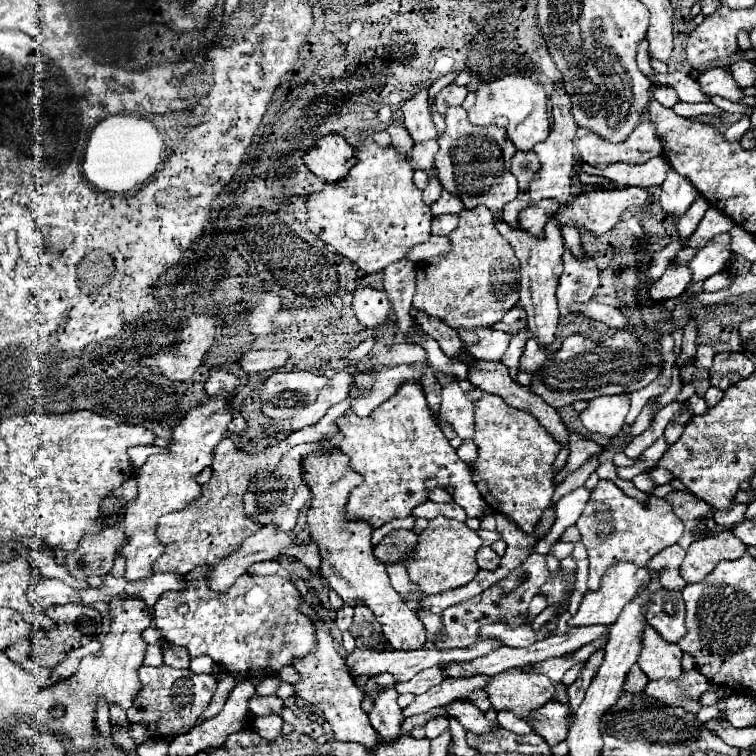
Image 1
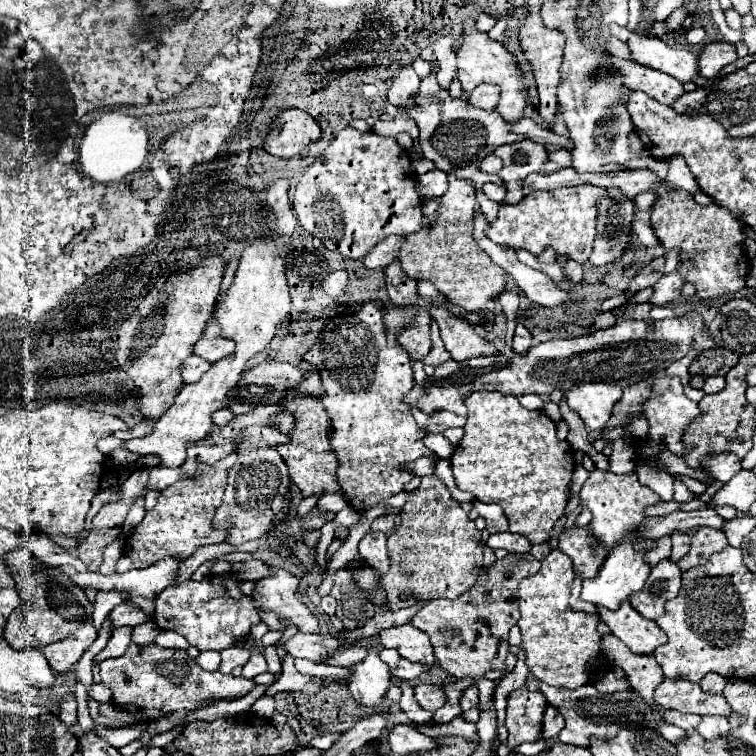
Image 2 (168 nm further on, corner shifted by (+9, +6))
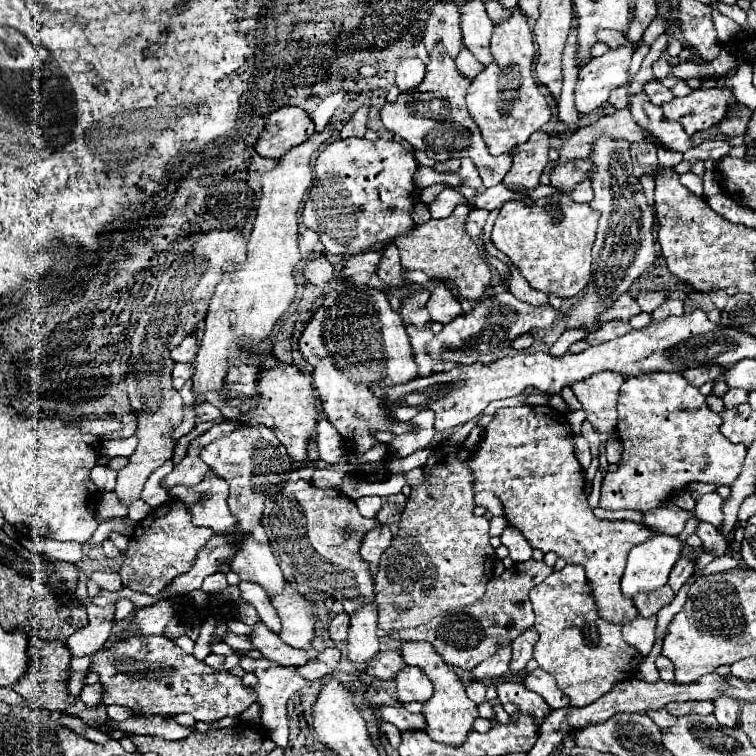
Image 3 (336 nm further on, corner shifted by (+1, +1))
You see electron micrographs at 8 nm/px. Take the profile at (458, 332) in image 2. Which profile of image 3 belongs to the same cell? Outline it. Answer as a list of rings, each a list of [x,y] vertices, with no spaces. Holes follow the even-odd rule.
[[[439,283],[431,291],[431,297],[427,301],[427,309],[431,313],[431,319],[435,319],[441,325],[447,325],[461,313],[461,303],[445,283]]]

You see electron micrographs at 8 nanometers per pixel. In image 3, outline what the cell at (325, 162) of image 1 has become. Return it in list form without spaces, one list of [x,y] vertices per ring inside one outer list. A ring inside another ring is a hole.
[[[281,107],[267,117],[265,129],[259,135],[253,149],[261,157],[281,159],[287,151],[291,151],[291,147],[297,147],[303,141],[307,141],[313,131],[315,125],[303,109]]]

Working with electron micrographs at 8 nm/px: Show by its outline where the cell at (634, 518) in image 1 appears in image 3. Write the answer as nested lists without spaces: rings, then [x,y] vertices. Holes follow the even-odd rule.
[[[655,371],[651,375],[637,375],[627,377],[621,391],[619,391],[619,405],[617,405],[619,421],[617,421],[617,435],[623,443],[623,453],[619,461],[619,469],[607,473],[601,485],[601,501],[603,509],[637,509],[649,511],[651,507],[659,507],[667,503],[673,493],[683,491],[689,483],[715,483],[715,485],[731,485],[743,465],[747,447],[731,443],[727,437],[721,435],[721,417],[707,407],[705,395],[699,387],[687,383],[687,379],[675,371],[663,373]]]

